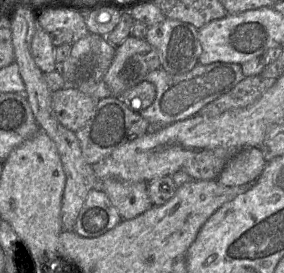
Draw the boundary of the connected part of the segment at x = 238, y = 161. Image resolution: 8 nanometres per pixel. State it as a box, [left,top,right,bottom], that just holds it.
[217,147,266,186]

